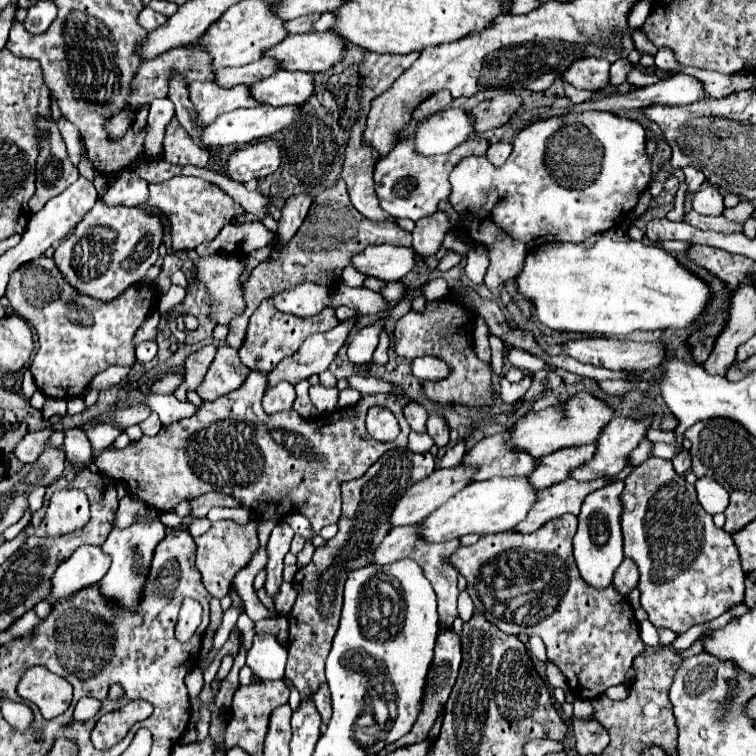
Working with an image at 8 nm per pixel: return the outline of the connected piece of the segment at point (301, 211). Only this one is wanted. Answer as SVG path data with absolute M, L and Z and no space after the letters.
M292 196L286 200L284 208L282 208L282 216L278 220L278 246L284 246L288 240L294 238L296 230L302 226L306 214L308 214L308 208L312 204L312 198L310 196Z

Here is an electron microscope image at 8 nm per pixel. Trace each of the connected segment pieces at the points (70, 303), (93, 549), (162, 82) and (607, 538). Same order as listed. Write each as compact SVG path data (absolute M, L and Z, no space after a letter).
M40 256L14 270L6 286L6 298L16 314L38 330L40 350L30 364L36 386L48 398L70 400L78 398L90 380L108 366L130 368L136 362L134 334L156 308L158 292L150 284L132 284L118 298L102 302L80 294L64 280L52 258Z
M80 546L68 560L64 560L54 576L50 586L50 596L54 600L70 598L86 586L100 582L108 570L108 558L104 558L100 546Z
M198 42L190 44L190 46L180 46L180 48L172 48L148 62L142 62L142 66L138 68L138 74L132 82L132 102L128 102L128 110L138 110L144 104L150 104L154 98L168 98L168 84L170 78L174 74L180 74L186 84L190 82L212 82L216 80L216 72L212 70L212 56L208 54L208 50L204 46L198 46Z
M614 480L612 484L588 494L584 500L582 512L578 516L578 532L574 536L574 558L576 566L586 584L596 590L604 590L612 584L612 576L616 568L622 564L622 532L620 532L620 492L624 490L622 480Z

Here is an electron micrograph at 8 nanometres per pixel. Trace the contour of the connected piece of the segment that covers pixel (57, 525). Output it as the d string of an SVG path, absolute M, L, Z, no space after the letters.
M63 489L53 494L40 526L40 536L64 536L82 528L90 518L90 504L82 490Z

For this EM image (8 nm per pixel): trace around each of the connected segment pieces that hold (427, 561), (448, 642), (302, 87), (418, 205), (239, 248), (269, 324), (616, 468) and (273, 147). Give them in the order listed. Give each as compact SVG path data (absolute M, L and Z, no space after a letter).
M396 526L390 530L388 538L382 540L382 544L376 548L376 554L374 554L374 562L376 564L392 564L400 558L412 558L420 564L424 576L430 580L434 592L436 592L436 598L438 598L438 614L440 614L440 622L444 626L452 626L454 618L458 616L458 610L456 610L456 598L458 598L458 570L448 562L448 558L456 552L456 548L460 548L460 538L452 540L452 542L440 542L440 544L432 544L432 542L426 542L424 538L420 538L418 534L418 526Z
M448 630L444 634L438 636L436 640L436 646L434 646L434 660L430 664L430 672L428 672L428 678L426 678L426 686L424 686L424 698L422 698L422 704L420 704L420 714L414 722L414 726L410 728L410 732L406 736L402 736L398 742L390 744L388 748L384 748L380 754L388 754L390 750L394 748L402 748L402 746L408 746L408 744L416 744L420 740L426 740L432 726L436 724L436 718L442 714L444 710L444 704L450 696L450 690L454 686L454 680L456 680L456 674L458 674L458 668L460 668L460 662L462 662L462 652L460 652L460 638L456 632Z
M278 70L260 82L252 84L252 96L262 104L284 106L284 104L304 104L316 90L312 72L292 72Z
M414 138L400 140L388 156L376 162L376 168L374 168L374 182L376 182L376 194L380 198L380 206L396 218L410 218L414 222L420 218L432 216L438 204L450 198L452 190L450 190L448 176L452 168L468 156L486 156L488 146L490 144L484 138L472 138L448 154L422 156L420 152L416 152Z
M258 220L244 224L228 224L222 228L216 240L201 244L200 248L196 248L196 252L200 257L220 250L228 254L250 254L265 247L274 238L275 235Z
M266 298L256 310L254 314L250 316L250 324L248 324L248 330L246 330L246 340L244 344L240 346L240 360L252 368L252 370L258 370L258 372L264 372L268 374L282 358L286 356L292 356L300 346L302 342L310 336L310 334L316 334L316 332L328 332L332 330L334 326L338 326L338 318L334 314L334 308L332 306L326 306L322 312L318 312L316 316L310 316L310 318L300 318L300 316L292 316L292 314L284 314L280 310L276 310L274 306L274 298Z
M648 414L642 420L616 416L612 418L612 424L606 426L604 436L596 442L596 460L592 460L588 466L580 466L572 472L572 478L576 480L592 480L592 478L612 478L624 470L628 464L628 454L646 440L646 432L652 424L652 414Z
M262 140L248 144L230 156L224 166L228 178L238 182L248 182L252 178L266 178L282 162L282 146L278 140Z

